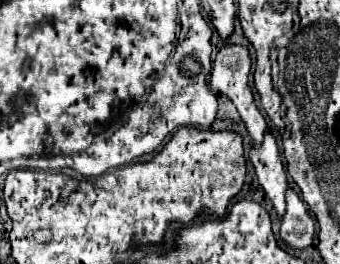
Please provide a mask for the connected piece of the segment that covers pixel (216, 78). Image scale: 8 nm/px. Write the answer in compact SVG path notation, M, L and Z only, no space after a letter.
M224 44L218 54L216 54L216 60L214 60L214 68L212 68L212 74L210 74L210 88L228 96L234 106L238 108L238 114L242 118L242 122L246 124L248 128L248 134L250 138L254 140L254 144L260 144L262 142L262 136L264 136L264 130L266 130L266 120L264 116L260 114L260 110L256 108L254 104L254 94L248 86L248 74L250 74L250 68L252 68L252 58L250 58L250 52L246 46L242 44Z

